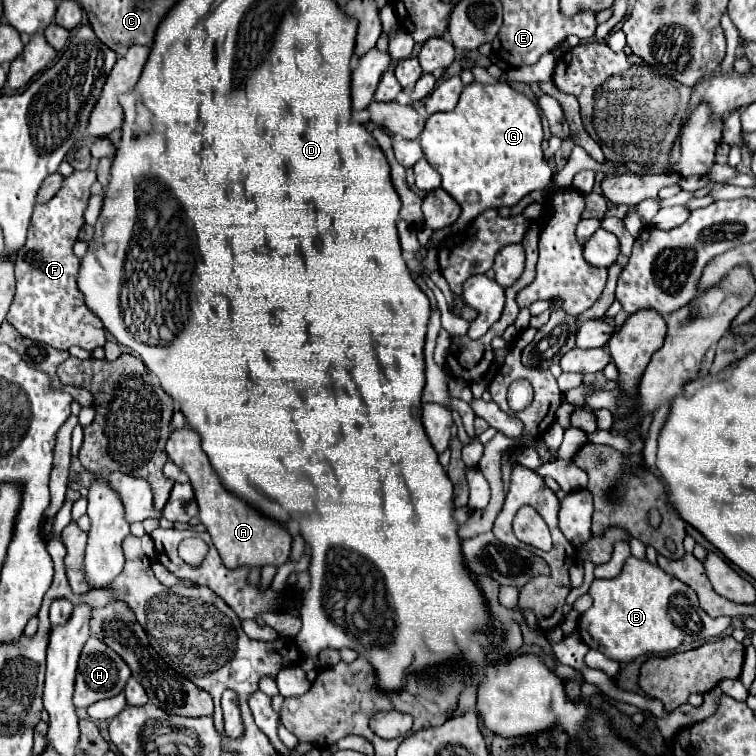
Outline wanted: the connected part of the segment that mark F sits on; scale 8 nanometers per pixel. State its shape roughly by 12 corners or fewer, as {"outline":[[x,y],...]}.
{"outline":[[93,170],[37,204],[7,314],[25,338],[107,342],[73,252]]}

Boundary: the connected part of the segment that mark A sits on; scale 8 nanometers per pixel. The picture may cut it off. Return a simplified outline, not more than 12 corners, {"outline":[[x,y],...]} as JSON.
{"outline":[[199,434],[167,454],[191,478],[223,566],[289,560],[291,534],[221,486]]}

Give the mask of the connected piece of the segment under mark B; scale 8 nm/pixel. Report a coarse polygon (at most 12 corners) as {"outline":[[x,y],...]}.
{"outline":[[647,558],[593,582],[579,634],[617,662],[719,636]]}

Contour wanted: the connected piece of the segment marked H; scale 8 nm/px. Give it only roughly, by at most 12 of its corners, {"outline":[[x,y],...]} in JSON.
{"outline":[[89,636],[73,702],[89,708],[123,692],[131,670]]}

